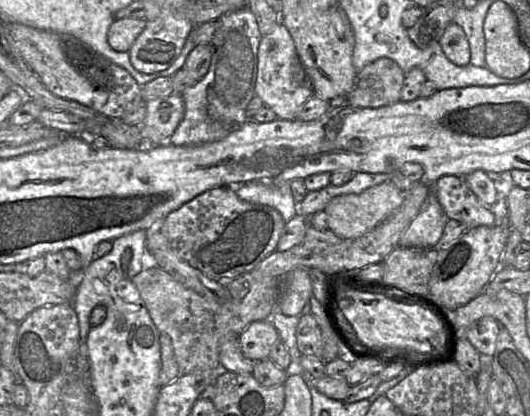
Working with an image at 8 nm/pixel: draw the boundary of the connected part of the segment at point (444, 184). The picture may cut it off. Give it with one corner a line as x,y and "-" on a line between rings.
447,175
439,178
432,192
440,203
446,217
464,223
468,229
495,226
496,216
482,204
468,187
462,176

